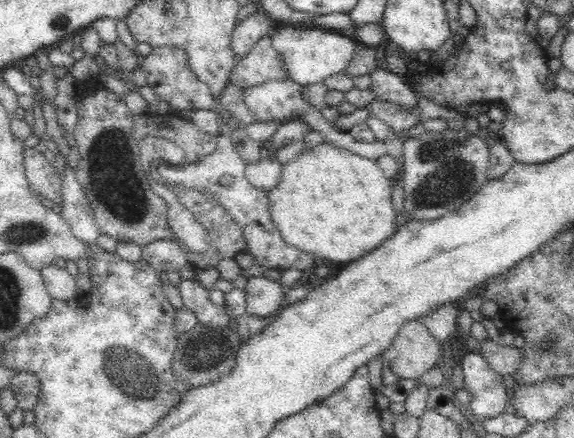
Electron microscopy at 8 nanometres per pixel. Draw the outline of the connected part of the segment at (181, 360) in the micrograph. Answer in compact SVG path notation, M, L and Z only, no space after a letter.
M200 324L178 335L177 341L177 349L172 359L172 374L188 388L212 384L230 373L236 365L238 349L244 342L240 339L239 334L233 332L229 327L218 329L217 327L204 327Z

